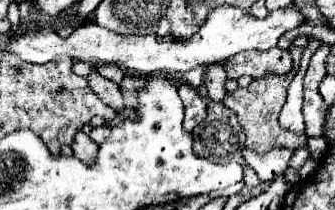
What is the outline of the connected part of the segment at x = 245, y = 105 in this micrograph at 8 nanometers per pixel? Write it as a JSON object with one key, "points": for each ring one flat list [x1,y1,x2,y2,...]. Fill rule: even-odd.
{"points":[[290,46,288,52,292,54,292,60,294,60,294,68,292,68,290,74,284,74,284,76,268,74,268,76,264,76,264,78,260,78,260,80,252,80,250,86,238,88,236,92,228,94,228,96,222,100,222,104,224,104,226,108,230,108,230,110,236,114,238,122,240,122,240,126,242,126,242,130,244,130,244,134,246,134,246,148,250,148,250,150,254,150,254,152,258,152,258,154,264,154,264,152,268,152,268,150,272,150,272,148,288,148,288,150,294,152,294,150,306,146,306,142,308,142,306,134,294,134,294,132,282,130,280,124,278,124,278,114,280,114,280,110,282,110,284,102,286,102,286,90,288,90,292,78,296,76,296,72,298,72,302,48]]}

